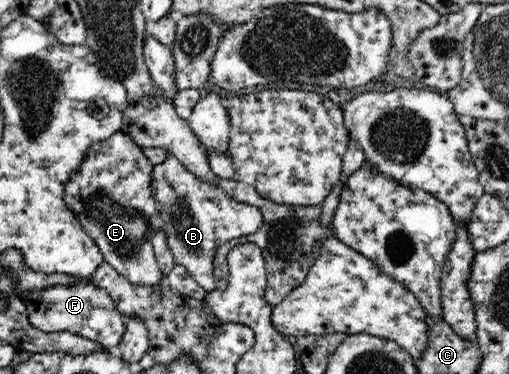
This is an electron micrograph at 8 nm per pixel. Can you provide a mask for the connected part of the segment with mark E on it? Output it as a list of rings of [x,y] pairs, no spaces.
[[[119,131],[103,142],[90,146],[79,170],[67,180],[63,192],[67,207],[73,211],[83,230],[95,241],[104,262],[110,264],[131,284],[139,286],[159,286],[166,283],[165,276],[157,266],[152,245],[152,238],[156,230],[161,227],[153,185],[151,185],[153,168],[153,163],[145,156],[143,149],[131,136]]]

